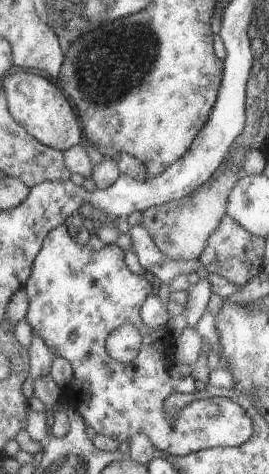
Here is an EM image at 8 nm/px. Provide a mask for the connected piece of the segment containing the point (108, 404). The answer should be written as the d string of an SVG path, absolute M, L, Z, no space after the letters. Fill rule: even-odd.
M58 225L54 227L42 241L40 250L36 253L34 260L32 261L31 271L26 282L23 284L23 289L26 291L28 297L28 306L26 314L24 315L24 320L31 326L31 332L39 336L42 339L46 348L53 354L54 357L61 356L64 360L68 360L71 364L72 377L67 384L66 388L62 390L62 395L68 406L74 407L75 411L83 418L85 426L90 426L94 430L96 435L102 435L103 437L114 440L120 444L120 442L127 443L132 435L137 435L142 433L146 435L149 441L152 443L154 448L157 448L160 452L168 453L169 455L176 455L177 457L183 457L187 454L192 454L204 449L209 449L212 447L235 447L240 443L243 443L252 432L252 423L250 417L245 414L245 412L232 402L232 400L226 397L212 396L208 398L202 398L198 400L193 400L190 404L184 406L179 412L174 416L170 416L164 408L165 398L170 394L174 393L174 380L168 376L168 360L171 358L170 348L173 344L172 337L169 335L166 327L151 329L148 328L140 318L140 307L144 302L144 299L150 295L150 290L152 290L152 285L149 284L142 275L135 275L128 271L126 264L123 262L124 251L120 250L117 246L111 243L106 244L106 248L98 252L90 252L87 245L80 246L76 244L72 238L68 235L65 229L65 225ZM130 323L141 332L141 346L136 357L127 363L118 362L110 358L104 349L104 340L110 334L114 328L122 326L122 324Z

